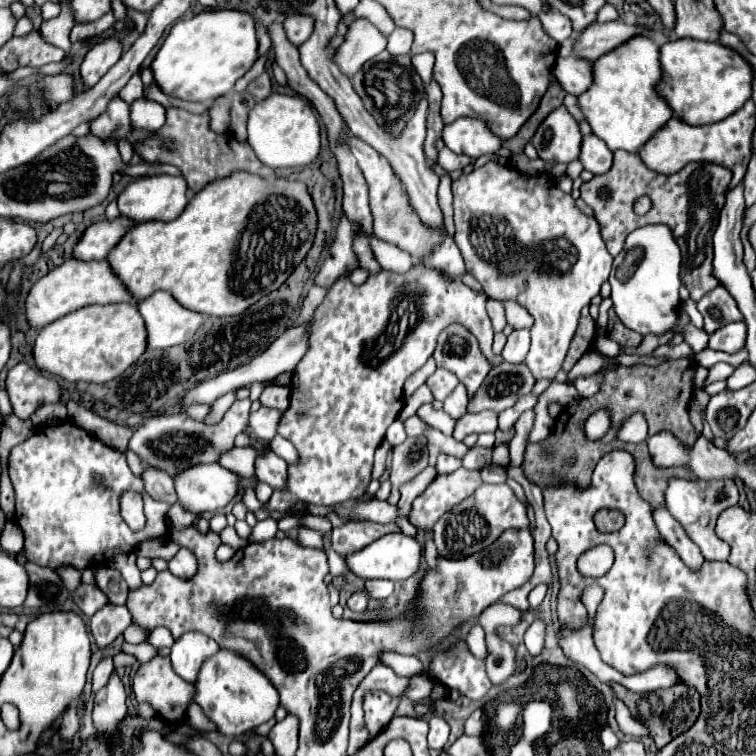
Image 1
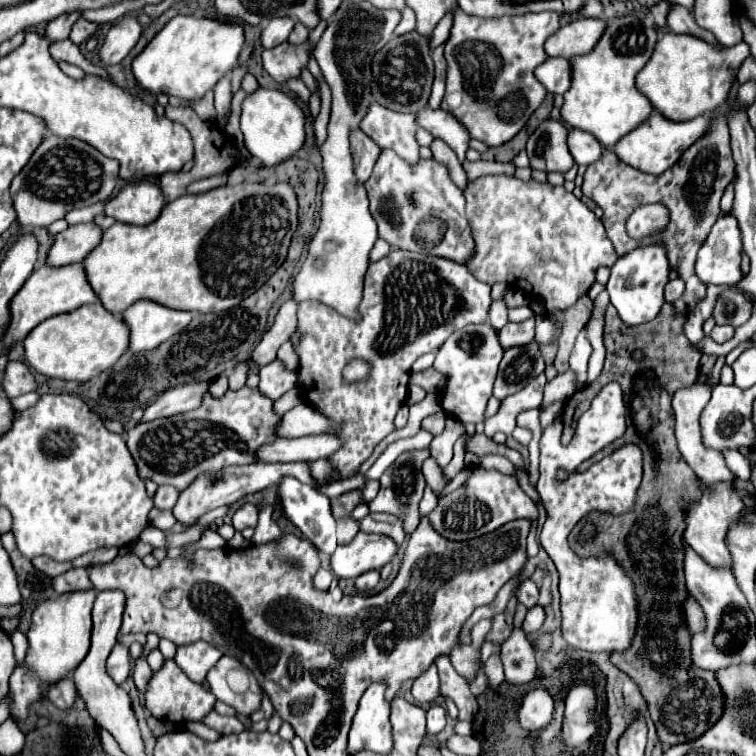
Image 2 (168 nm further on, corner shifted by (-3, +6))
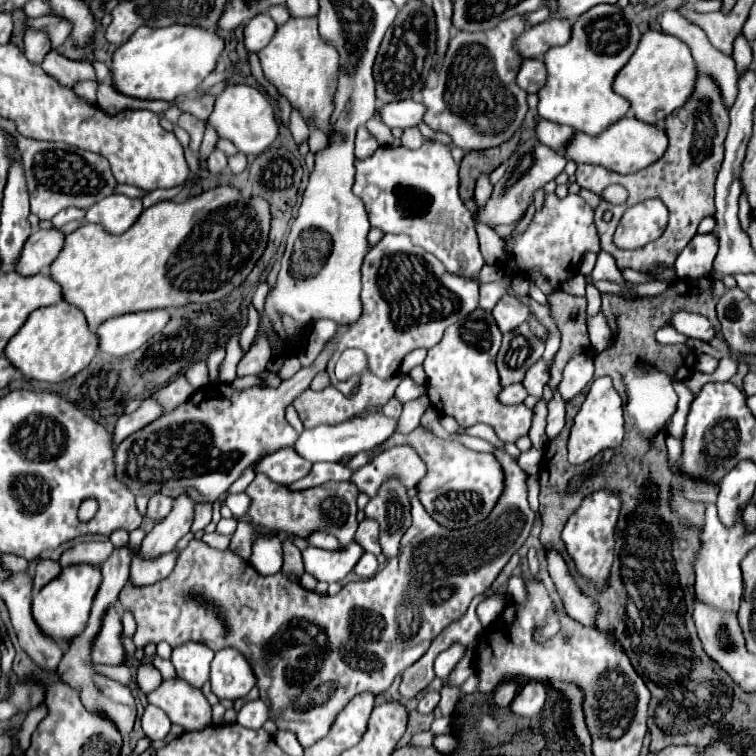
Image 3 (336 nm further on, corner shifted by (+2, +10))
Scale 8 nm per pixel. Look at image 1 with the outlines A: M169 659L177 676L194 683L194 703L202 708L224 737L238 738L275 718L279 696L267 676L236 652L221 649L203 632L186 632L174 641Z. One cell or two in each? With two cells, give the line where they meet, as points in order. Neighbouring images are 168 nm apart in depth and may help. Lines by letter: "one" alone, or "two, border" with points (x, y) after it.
A: two, border (221, 649), (214, 655), (211, 655), (201, 665), (195, 683)

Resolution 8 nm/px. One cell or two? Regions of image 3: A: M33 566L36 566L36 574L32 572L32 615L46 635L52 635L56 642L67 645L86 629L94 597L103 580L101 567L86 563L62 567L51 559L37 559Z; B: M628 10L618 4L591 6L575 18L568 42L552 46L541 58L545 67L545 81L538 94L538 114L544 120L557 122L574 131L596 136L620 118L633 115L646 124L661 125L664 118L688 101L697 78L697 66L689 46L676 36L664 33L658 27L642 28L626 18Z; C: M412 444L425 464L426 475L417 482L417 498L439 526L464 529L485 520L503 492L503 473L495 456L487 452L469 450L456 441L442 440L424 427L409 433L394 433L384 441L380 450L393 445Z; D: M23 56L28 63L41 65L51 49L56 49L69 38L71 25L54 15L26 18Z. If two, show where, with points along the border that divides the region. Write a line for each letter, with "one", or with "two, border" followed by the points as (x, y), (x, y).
A: two, border (62, 567), (54, 577), (34, 592)
B: two, border (642, 30), (634, 52), (611, 81), (611, 88), (627, 101), (630, 113)
C: one
D: two, border (26, 31), (36, 30), (42, 32), (48, 38), (48, 44), (51, 48)

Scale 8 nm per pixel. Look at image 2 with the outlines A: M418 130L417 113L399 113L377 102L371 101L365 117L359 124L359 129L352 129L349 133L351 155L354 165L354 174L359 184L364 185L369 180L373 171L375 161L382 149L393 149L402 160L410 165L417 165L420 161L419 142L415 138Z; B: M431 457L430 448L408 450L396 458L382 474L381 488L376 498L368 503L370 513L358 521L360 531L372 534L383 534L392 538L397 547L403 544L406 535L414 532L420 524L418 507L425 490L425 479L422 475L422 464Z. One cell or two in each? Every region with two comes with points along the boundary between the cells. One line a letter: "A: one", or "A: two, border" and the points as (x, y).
A: two, border (359, 129), (370, 138), (381, 149)
B: two, border (370, 512), (385, 511), (395, 513), (403, 519), (404, 529), (407, 533)

